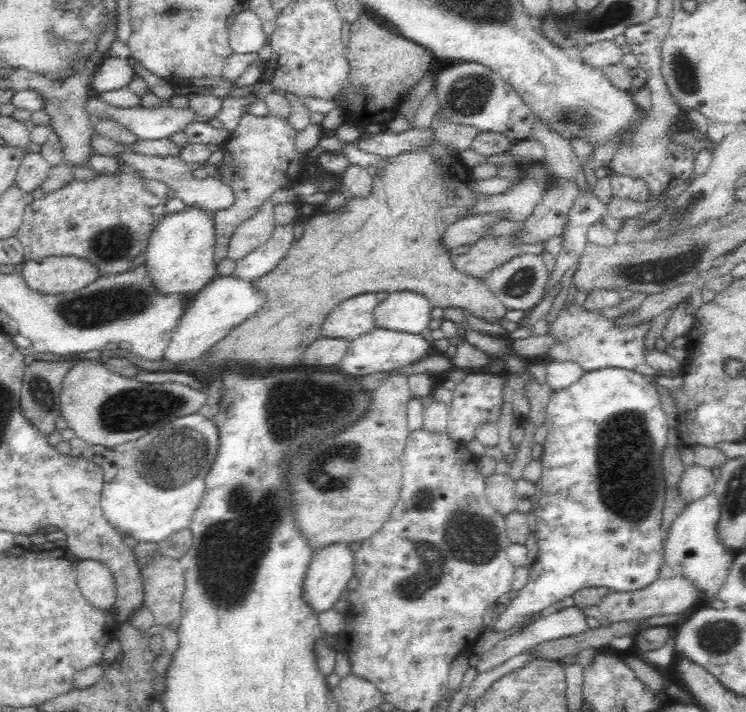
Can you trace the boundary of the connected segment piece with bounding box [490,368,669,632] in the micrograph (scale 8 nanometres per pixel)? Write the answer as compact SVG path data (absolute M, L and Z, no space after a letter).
M607 368L591 370L585 372L574 384L566 388L555 391L550 397L547 409L545 426L547 428L546 442L543 446L541 457L542 474L539 483L542 484L542 493L538 502L536 513L537 532L535 536L538 540L538 557L534 564L530 566L528 583L522 590L518 591L518 596L514 597L506 609L498 614L497 619L491 624L493 631L502 632L509 630L522 623L530 616L539 613L548 606L561 602L564 598L573 596L580 590L591 587L605 587L610 591L627 592L636 591L649 586L654 580L659 578L659 571L664 564L663 543L666 535L662 530L663 510L665 506L665 478L663 475L662 455L667 445L668 423L666 415L660 403L660 395L657 386L644 375L634 370L621 368Z

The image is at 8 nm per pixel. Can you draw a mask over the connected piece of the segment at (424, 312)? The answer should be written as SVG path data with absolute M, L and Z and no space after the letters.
M411 290L387 293L386 299L374 310L375 326L420 334L429 328L434 308L425 296Z

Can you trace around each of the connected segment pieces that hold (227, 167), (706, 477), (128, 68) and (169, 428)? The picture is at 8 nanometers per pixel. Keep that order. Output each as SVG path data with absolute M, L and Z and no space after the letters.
M244 114L236 127L222 144L222 166L219 180L230 186L234 191L234 204L226 210L210 212L215 224L215 255L216 268L227 258L227 250L234 231L248 217L254 216L259 208L280 189L298 181L304 172L302 162L304 152L298 152L295 147L297 131L288 119L272 116L252 116Z
M698 465L686 466L679 482L679 495L688 503L694 502L715 492L715 484L712 469Z
M108 56L94 74L94 82L91 84L94 91L100 93L124 88L135 73L132 65L130 60Z
M198 412L175 418L172 422L152 429L136 440L113 447L86 445L81 455L95 462L103 470L101 506L108 523L122 536L128 535L138 542L160 544L168 536L190 527L194 511L205 492L205 478L218 450L218 429L212 420Z

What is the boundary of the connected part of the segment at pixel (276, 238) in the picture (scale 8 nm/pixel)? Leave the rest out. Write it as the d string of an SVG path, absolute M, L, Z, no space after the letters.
M294 223L277 224L268 242L261 244L244 258L235 260L236 268L233 275L242 280L255 281L274 270L296 242L293 230Z

